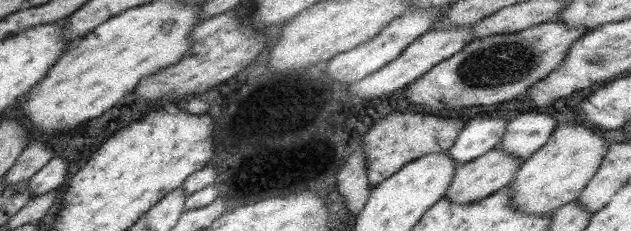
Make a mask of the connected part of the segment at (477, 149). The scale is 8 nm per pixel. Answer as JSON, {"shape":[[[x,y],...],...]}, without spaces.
{"shape":[[[477,117],[466,122],[455,142],[447,150],[447,156],[458,166],[496,148],[504,135],[508,121],[500,117]]]}

